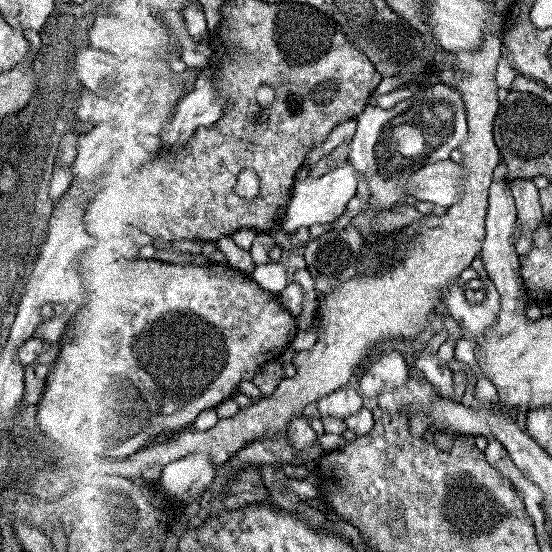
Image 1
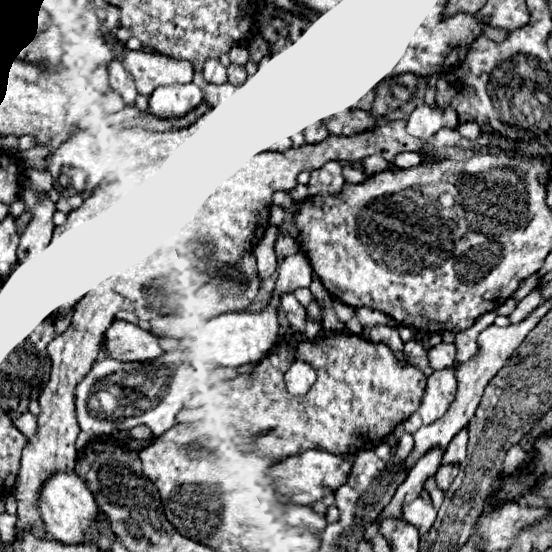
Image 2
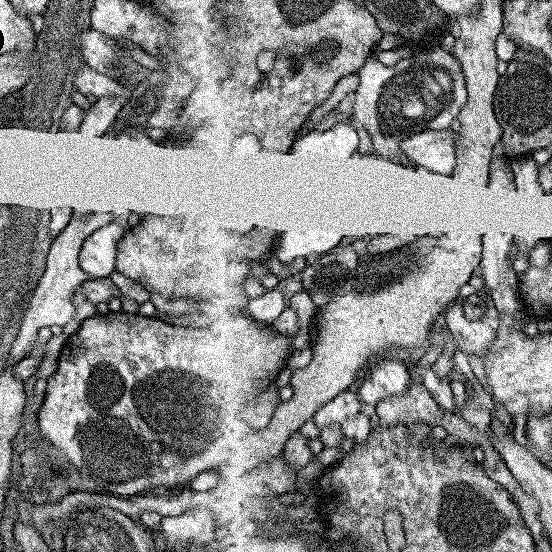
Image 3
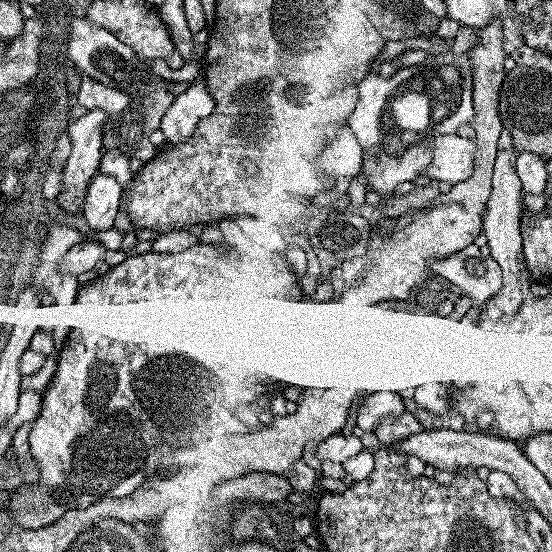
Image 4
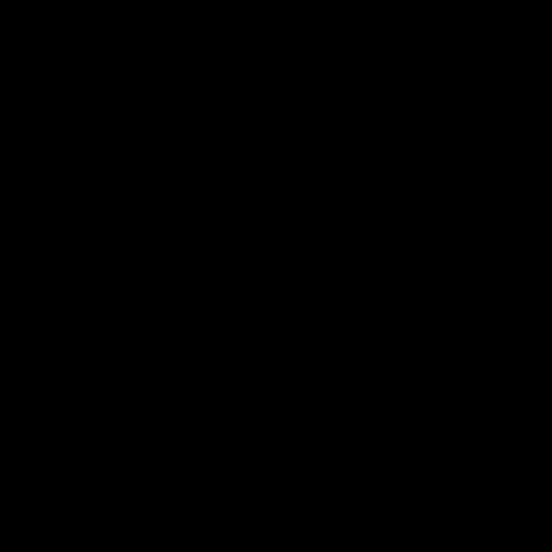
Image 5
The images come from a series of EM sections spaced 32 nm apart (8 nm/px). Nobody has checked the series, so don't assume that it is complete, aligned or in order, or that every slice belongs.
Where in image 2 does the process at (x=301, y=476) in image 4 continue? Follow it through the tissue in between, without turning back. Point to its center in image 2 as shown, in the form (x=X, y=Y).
(x=316, y=131)

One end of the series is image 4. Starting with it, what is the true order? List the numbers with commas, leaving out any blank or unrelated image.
4, 1, 3, 2

